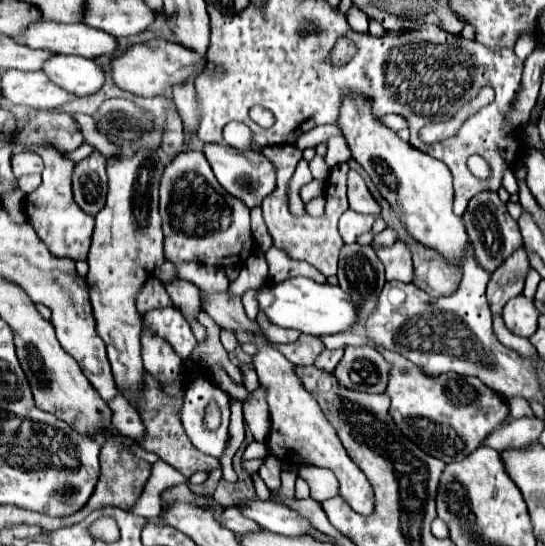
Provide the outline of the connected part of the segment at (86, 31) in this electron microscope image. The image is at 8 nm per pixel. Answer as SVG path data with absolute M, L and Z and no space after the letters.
M40 20L32 24L16 42L30 48L44 48L56 54L78 54L84 58L98 58L114 54L118 40L104 30L86 24L56 24Z

